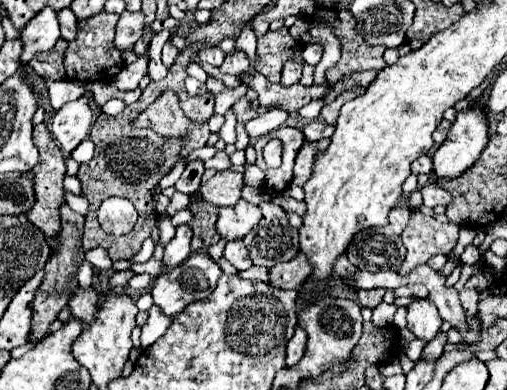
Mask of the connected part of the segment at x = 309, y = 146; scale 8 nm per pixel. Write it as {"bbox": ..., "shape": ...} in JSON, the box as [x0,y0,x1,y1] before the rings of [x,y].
{"bbox":[293,142,325,186],"shape":[[[305,142],[301,146],[301,150],[297,152],[295,158],[295,168],[293,168],[293,184],[303,186],[307,182],[307,178],[311,176],[311,166],[313,166],[313,158],[319,150],[323,150],[325,146],[319,142]]]}

